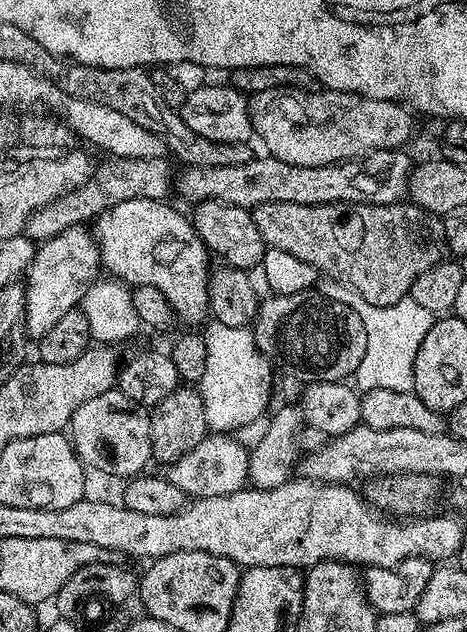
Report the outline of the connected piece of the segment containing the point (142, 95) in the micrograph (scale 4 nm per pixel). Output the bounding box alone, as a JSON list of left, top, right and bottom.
[54,64,254,168]

